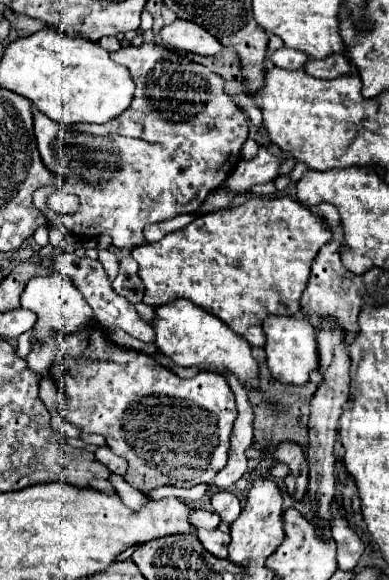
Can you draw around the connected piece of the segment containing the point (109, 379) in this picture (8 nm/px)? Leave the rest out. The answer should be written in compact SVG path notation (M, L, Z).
M86 327L70 337L64 337L62 343L60 343L60 349L64 353L64 357L52 367L52 375L60 381L62 389L64 389L64 405L66 405L66 419L76 425L78 429L82 429L84 433L98 433L106 439L106 445L120 457L124 457L128 461L128 471L124 475L124 479L136 487L136 489L156 489L156 487L162 487L162 485L174 485L174 487L194 487L198 483L204 483L204 485L212 485L216 473L220 469L226 467L226 461L228 461L228 451L230 451L230 433L232 433L232 423L236 419L236 401L234 401L234 393L232 389L228 387L226 383L226 377L220 375L220 373L212 373L212 371L200 371L198 375L194 375L192 379L180 379L178 375L174 375L170 369L166 367L160 367L150 355L146 353L140 353L140 351L126 351L122 347L116 347L112 345L106 337L104 337L104 331L98 329L98 327Z

